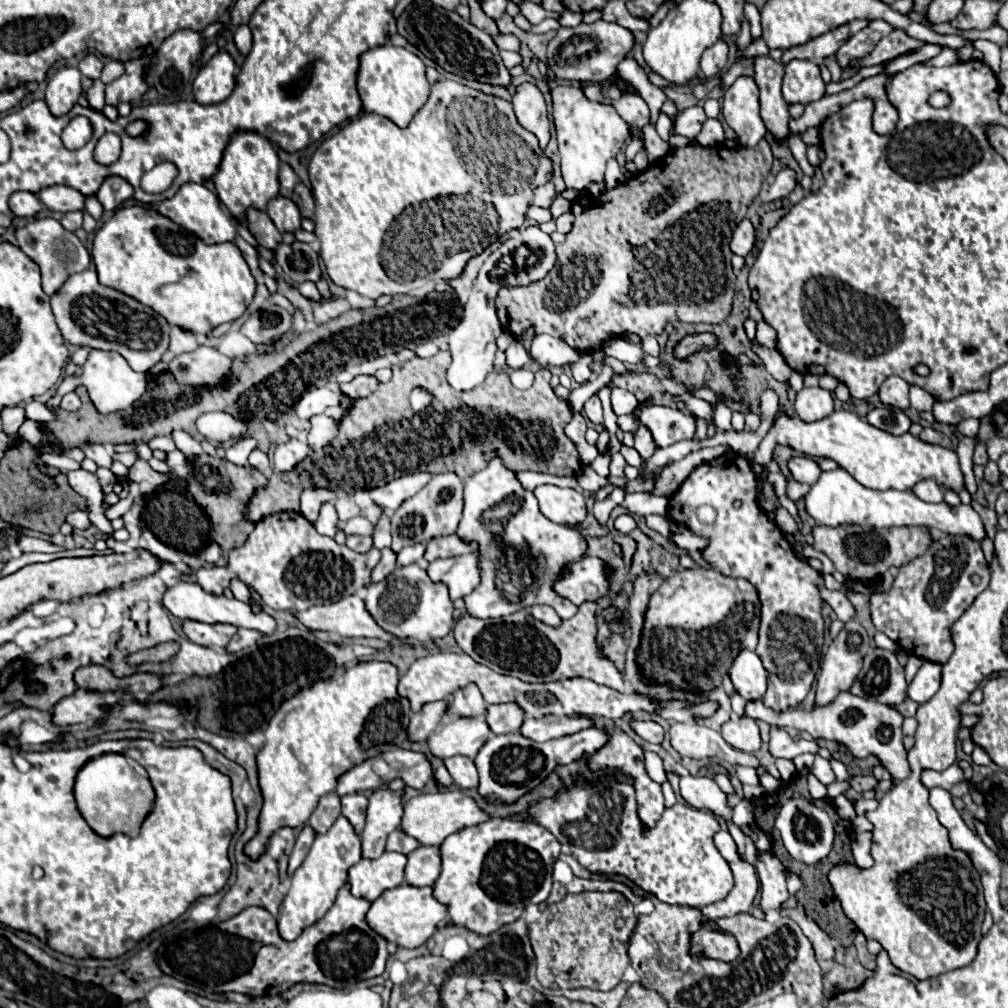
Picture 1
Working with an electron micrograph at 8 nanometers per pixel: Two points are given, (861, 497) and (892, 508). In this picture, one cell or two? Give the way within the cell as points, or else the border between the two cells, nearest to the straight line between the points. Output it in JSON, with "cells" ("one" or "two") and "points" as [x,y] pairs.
{"cells":"one","points":[[891,509]]}

